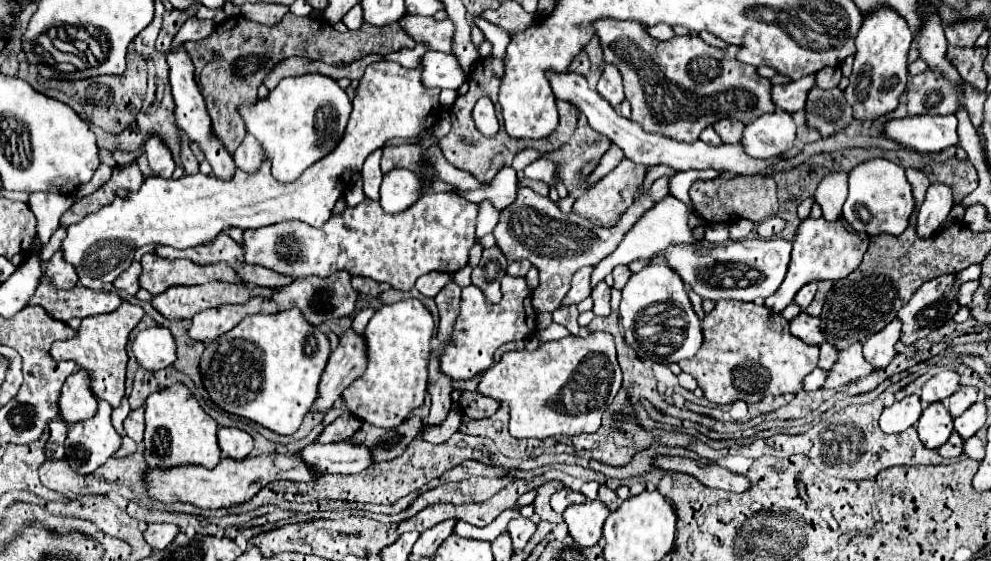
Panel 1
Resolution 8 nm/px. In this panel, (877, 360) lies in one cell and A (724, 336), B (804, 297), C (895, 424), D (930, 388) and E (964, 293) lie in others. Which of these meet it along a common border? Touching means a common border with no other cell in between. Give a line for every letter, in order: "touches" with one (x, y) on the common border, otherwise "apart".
A: apart
B: apart
C: apart
D: apart
E: apart

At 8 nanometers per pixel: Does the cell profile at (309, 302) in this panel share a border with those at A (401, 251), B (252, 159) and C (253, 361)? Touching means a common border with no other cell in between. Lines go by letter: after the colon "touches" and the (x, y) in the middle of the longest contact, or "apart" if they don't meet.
A: touches (324, 276)
B: apart
C: touches (301, 315)

